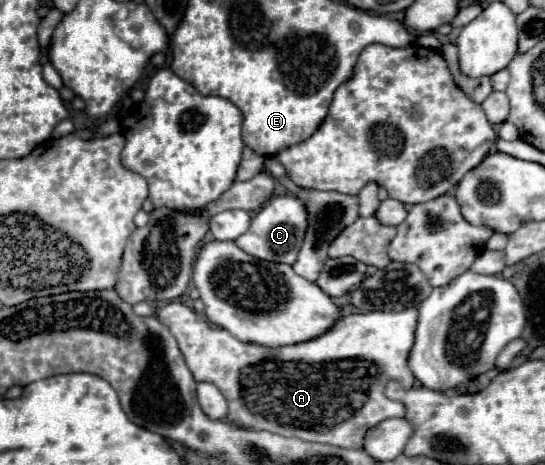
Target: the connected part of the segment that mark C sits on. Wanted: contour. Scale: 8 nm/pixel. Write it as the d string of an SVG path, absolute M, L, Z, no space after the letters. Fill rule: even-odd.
M290 195L272 197L254 217L250 229L236 239L236 245L250 253L252 257L274 261L274 263L288 263L292 265L298 257L298 249L302 247L302 237L306 231L306 209L302 201Z

